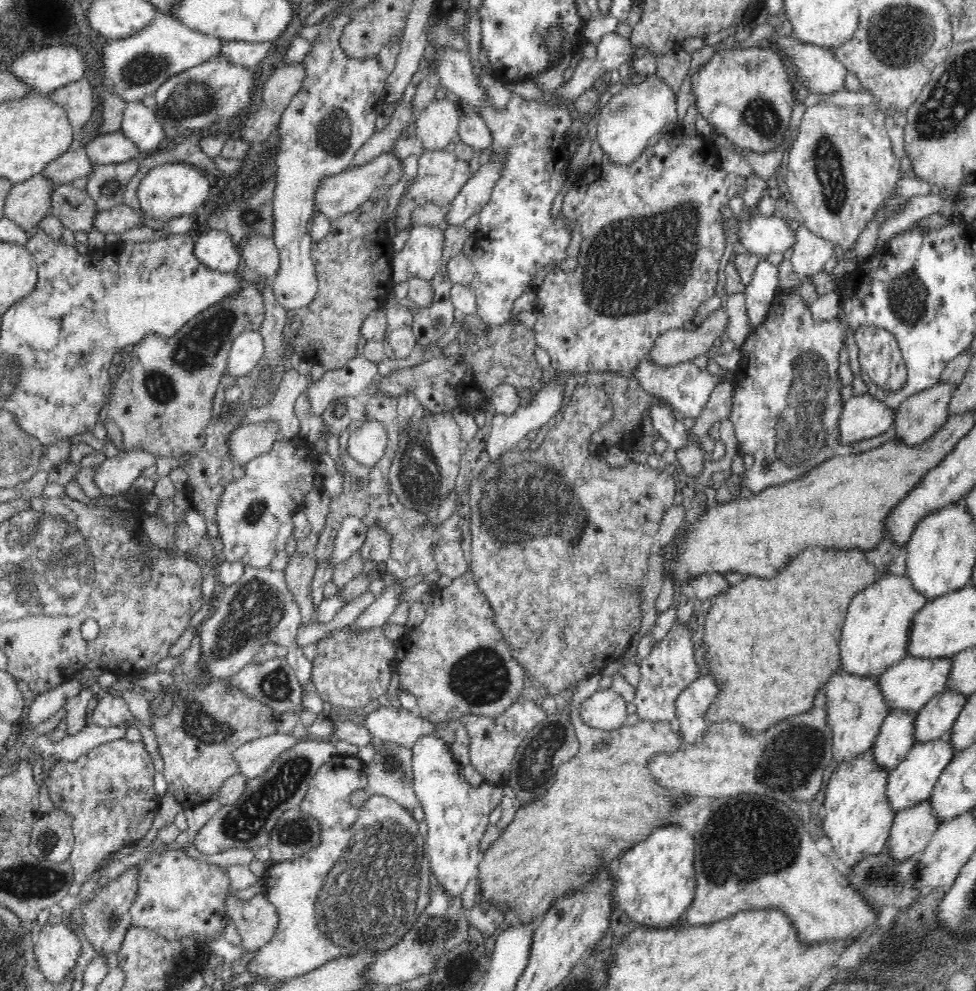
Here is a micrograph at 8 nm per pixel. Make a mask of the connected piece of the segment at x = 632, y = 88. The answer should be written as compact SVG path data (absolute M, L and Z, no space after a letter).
M648 75L641 84L626 83L618 87L615 95L598 115L596 142L604 155L614 164L630 164L648 147L648 141L659 134L666 124L679 124L677 118L676 96L658 76Z

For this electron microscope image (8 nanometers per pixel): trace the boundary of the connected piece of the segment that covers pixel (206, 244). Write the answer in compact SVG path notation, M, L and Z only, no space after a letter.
M210 229L193 244L197 259L210 270L222 273L235 273L241 258L237 248L228 232L223 230Z

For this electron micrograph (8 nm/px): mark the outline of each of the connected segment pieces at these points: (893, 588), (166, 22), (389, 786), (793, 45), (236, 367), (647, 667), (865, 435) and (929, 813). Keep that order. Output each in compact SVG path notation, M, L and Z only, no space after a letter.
M895 575L876 579L870 587L854 595L842 628L842 642L838 644L841 669L856 676L878 678L886 669L906 658L911 620L928 600L914 590L910 579Z
M157 10L157 17L146 28L128 38L108 40L104 46L102 94L107 94L108 89L114 95L120 95L126 103L142 101L144 97L155 94L168 78L219 56L221 44L220 38L190 30L179 20Z
M390 742L381 743L372 761L365 766L365 770L367 786L372 788L372 792L384 795L411 811L419 805L418 795L414 791L411 748Z
M793 34L780 35L777 44L788 56L798 82L808 88L810 94L834 95L844 90L848 70L838 61L835 52L802 42Z
M258 331L241 332L231 346L227 372L234 377L248 374L263 357L264 343Z
M675 620L673 627L660 642L654 642L650 653L641 660L640 667L640 683L637 687L636 697L633 703L636 704L637 714L642 721L652 722L675 722L675 700L678 694L682 694L694 680L698 680L698 665L694 659L694 642L690 639L692 631L685 628L688 624L680 623Z
M869 392L853 395L843 402L839 416L841 444L854 444L874 438L893 426L894 409Z
M929 800L896 812L886 842L887 855L891 860L904 862L918 857L938 828L936 815Z

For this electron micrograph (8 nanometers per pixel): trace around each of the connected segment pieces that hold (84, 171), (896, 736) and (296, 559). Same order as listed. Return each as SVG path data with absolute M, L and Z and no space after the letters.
M82 148L69 150L60 158L49 162L40 173L49 178L53 184L61 185L70 183L76 178L89 176L93 168L94 164L88 159L86 148Z
M889 710L870 749L882 770L895 769L915 745L915 716L905 710Z
M295 552L284 571L288 589L300 607L302 624L305 626L316 623L318 618L317 608L312 603L312 582L317 564L313 554Z

